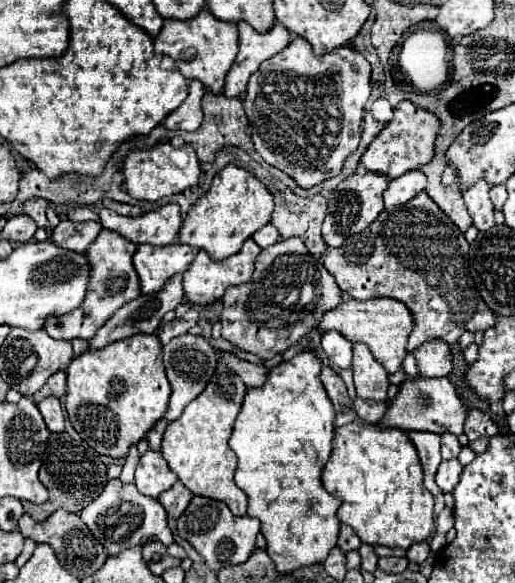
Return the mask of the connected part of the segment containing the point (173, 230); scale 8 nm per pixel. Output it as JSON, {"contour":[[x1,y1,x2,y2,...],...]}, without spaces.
{"contour":[[166,204,138,218,118,216,116,212,102,210,100,222,106,230,114,230,120,236,132,240,134,244,168,246,178,240,182,228,182,216,178,204]]}

